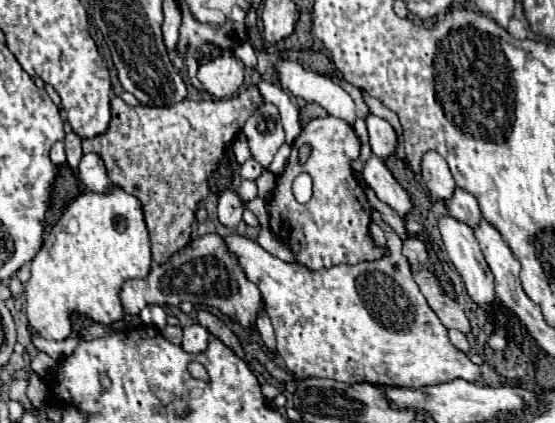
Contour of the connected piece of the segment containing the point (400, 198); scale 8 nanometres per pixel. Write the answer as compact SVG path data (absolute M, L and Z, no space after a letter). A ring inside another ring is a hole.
M371 155L365 165L363 165L363 179L367 183L367 187L371 187L377 197L387 203L389 207L393 207L401 217L405 217L411 211L411 199L405 193L405 189L395 181L395 177L391 175L391 171L385 167L385 163L377 157Z

